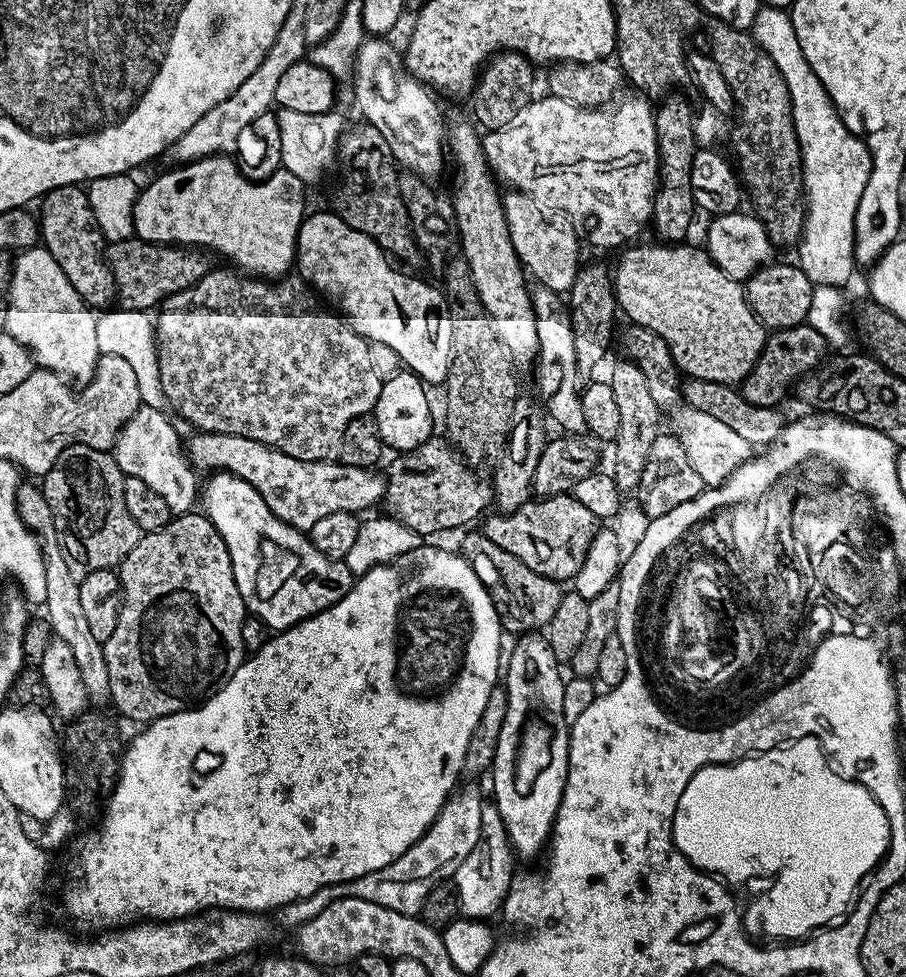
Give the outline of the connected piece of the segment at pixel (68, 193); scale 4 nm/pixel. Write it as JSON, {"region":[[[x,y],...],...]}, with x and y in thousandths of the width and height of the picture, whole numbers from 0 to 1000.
{"region":[[[86,188],[64,190],[46,202],[44,211],[42,228],[47,253],[53,255],[60,268],[68,272],[68,280],[77,285],[77,293],[86,297],[86,301],[98,315],[118,316],[127,308],[128,290],[124,277],[119,275],[117,247],[104,223],[96,195]]]}

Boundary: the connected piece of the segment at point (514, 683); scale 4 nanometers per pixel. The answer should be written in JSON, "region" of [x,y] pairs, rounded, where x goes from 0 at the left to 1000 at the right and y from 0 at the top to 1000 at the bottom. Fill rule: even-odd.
{"region":[[[578,649],[558,671],[558,687],[554,692],[554,702],[561,707],[558,739],[554,739],[554,751],[550,751],[547,774],[543,778],[543,815],[547,828],[554,833],[558,854],[565,863],[565,871],[571,877],[592,876],[602,871],[609,854],[609,843],[614,840],[616,825],[623,816],[623,806],[627,799],[627,751],[628,741],[620,731],[620,706],[624,693],[618,692],[619,681],[611,673],[604,654],[596,649]]]}

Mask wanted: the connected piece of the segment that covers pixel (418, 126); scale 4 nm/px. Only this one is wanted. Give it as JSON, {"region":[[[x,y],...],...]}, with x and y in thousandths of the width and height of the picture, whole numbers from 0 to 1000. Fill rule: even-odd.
{"region":[[[407,38],[396,49],[389,73],[393,106],[401,118],[398,120],[426,141],[426,147],[430,149],[432,158],[443,173],[464,180],[474,187],[482,187],[488,168],[490,164],[492,166],[493,126],[490,127],[490,119],[477,100],[478,95],[451,76],[443,52],[428,43],[430,42],[421,38]]]}

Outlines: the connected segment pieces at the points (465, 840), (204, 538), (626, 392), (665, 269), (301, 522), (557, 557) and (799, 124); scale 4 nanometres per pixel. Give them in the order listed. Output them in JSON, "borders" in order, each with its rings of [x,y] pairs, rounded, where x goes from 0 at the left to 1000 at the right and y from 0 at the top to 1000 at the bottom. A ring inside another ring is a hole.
{"borders":[[[[521,807],[507,811],[496,815],[490,823],[490,830],[474,845],[468,857],[457,866],[453,866],[448,874],[444,874],[444,878],[430,882],[430,886],[422,886],[422,890],[413,890],[413,895],[400,895],[400,899],[391,899],[381,905],[359,905],[357,909],[342,915],[342,919],[333,919],[325,922],[323,925],[315,925],[308,930],[307,938],[322,948],[330,948],[354,936],[355,931],[359,931],[371,920],[382,917],[415,923],[429,931],[442,932],[446,937],[460,937],[466,923],[470,923],[470,915],[475,915],[479,907],[498,902],[503,896],[506,886],[514,882],[514,874],[519,874],[519,870],[523,870],[523,866],[528,866],[530,861],[532,825],[535,820]]],[[[213,522],[202,526],[191,527],[188,535],[179,538],[173,545],[160,545],[156,548],[152,559],[139,567],[139,571],[130,578],[132,591],[132,623],[130,624],[130,637],[126,641],[126,649],[115,658],[115,672],[117,673],[117,690],[121,690],[121,721],[125,721],[141,737],[151,737],[151,742],[159,743],[172,737],[175,733],[187,733],[205,729],[231,716],[263,686],[263,682],[269,679],[272,668],[267,657],[267,637],[272,629],[269,613],[263,604],[263,596],[258,596],[258,583],[254,575],[254,563],[249,563],[249,555],[228,527]]],[[[692,366],[684,369],[675,377],[673,392],[678,399],[678,407],[682,415],[683,435],[675,459],[675,476],[673,482],[680,490],[685,505],[701,505],[706,498],[709,481],[713,481],[713,473],[717,469],[717,456],[722,456],[724,449],[731,445],[728,426],[731,420],[726,411],[722,411],[717,404],[717,395],[713,392],[713,383],[704,379],[704,375]]],[[[733,248],[723,249],[711,250],[708,254],[693,252],[683,259],[685,262],[680,274],[678,270],[680,310],[683,318],[688,322],[690,319],[696,331],[708,332],[710,336],[715,336],[731,345],[735,354],[740,354],[740,362],[747,378],[756,386],[816,394],[837,371],[845,347],[843,333],[826,312],[822,292],[797,280],[797,276],[776,253],[763,254],[759,248],[746,248],[741,252]]],[[[217,441],[206,447],[205,468],[222,484],[242,481],[267,489],[289,506],[294,518],[307,531],[332,542],[344,541],[351,530],[362,526],[401,525],[401,520],[418,517],[424,511],[425,488],[421,484],[418,487],[418,482],[360,471],[320,469],[320,465],[311,465],[306,459],[295,459],[289,452],[258,444]]],[[[629,506],[587,510],[572,522],[546,527],[533,533],[534,549],[606,596],[630,595],[636,591],[660,544],[658,528]]],[[[840,7],[839,13],[828,30],[830,37],[841,47],[841,51],[854,63],[859,76],[874,97],[874,124],[881,137],[883,157],[886,162],[886,182],[889,194],[887,237],[880,251],[882,273],[890,285],[898,293],[933,294],[945,276],[943,250],[943,221],[946,219],[947,208],[956,192],[956,185],[962,177],[962,160],[958,150],[949,140],[925,126],[925,120],[917,102],[914,101],[907,84],[903,84],[903,76],[894,72],[894,63],[890,63],[890,55],[885,55],[885,47],[881,47],[881,35],[876,35],[876,23],[873,15],[864,8]]]]}

